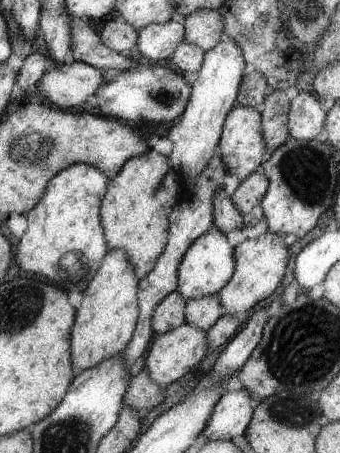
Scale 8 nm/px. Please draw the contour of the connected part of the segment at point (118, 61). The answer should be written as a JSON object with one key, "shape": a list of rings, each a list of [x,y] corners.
{"shape":[[[72,19],[71,48],[76,62],[91,65],[99,70],[118,69],[118,71],[124,71],[129,67],[135,67],[129,62],[128,55],[108,49],[99,38],[98,32],[90,25],[76,27]]]}

